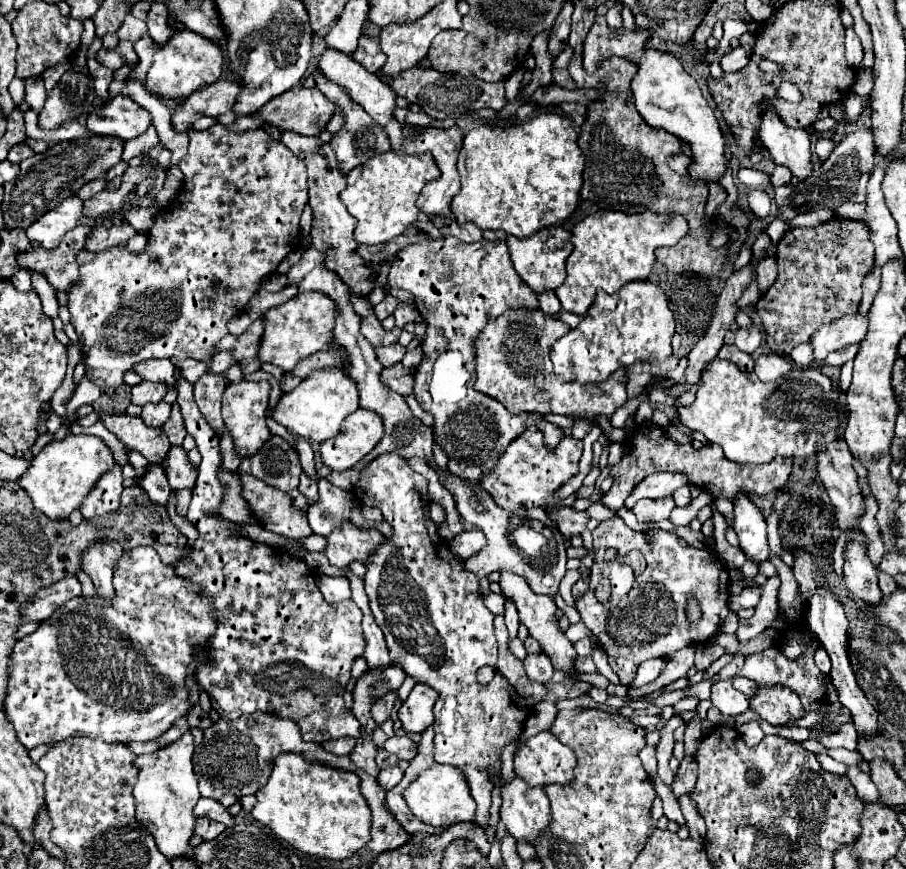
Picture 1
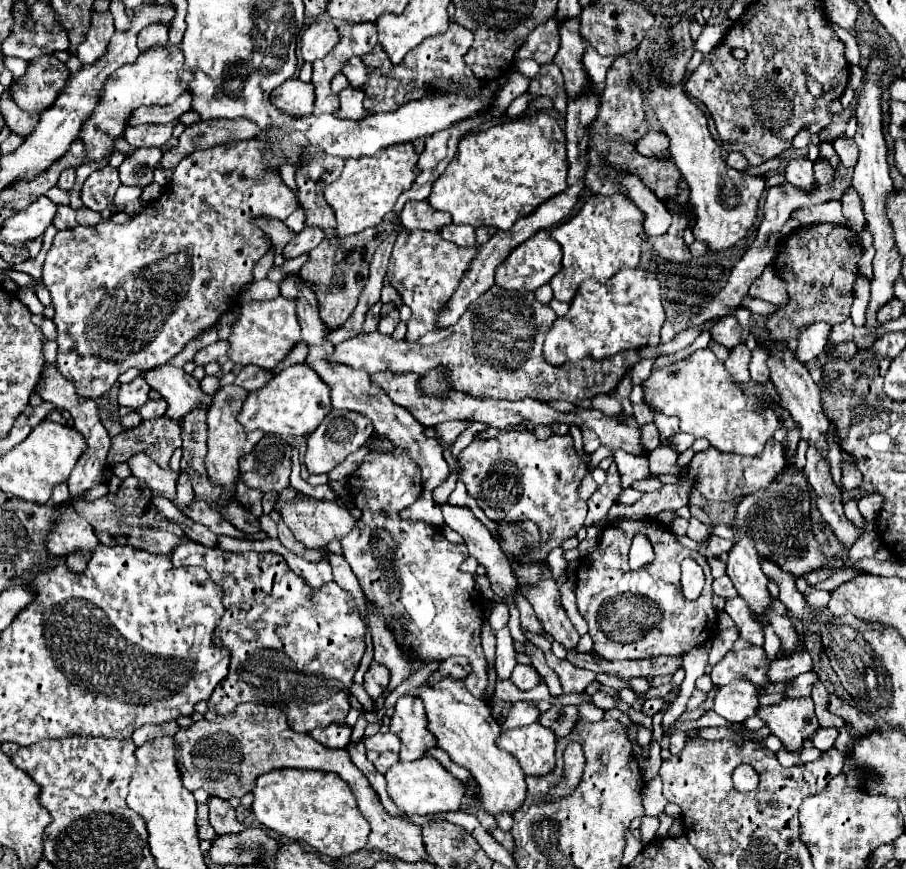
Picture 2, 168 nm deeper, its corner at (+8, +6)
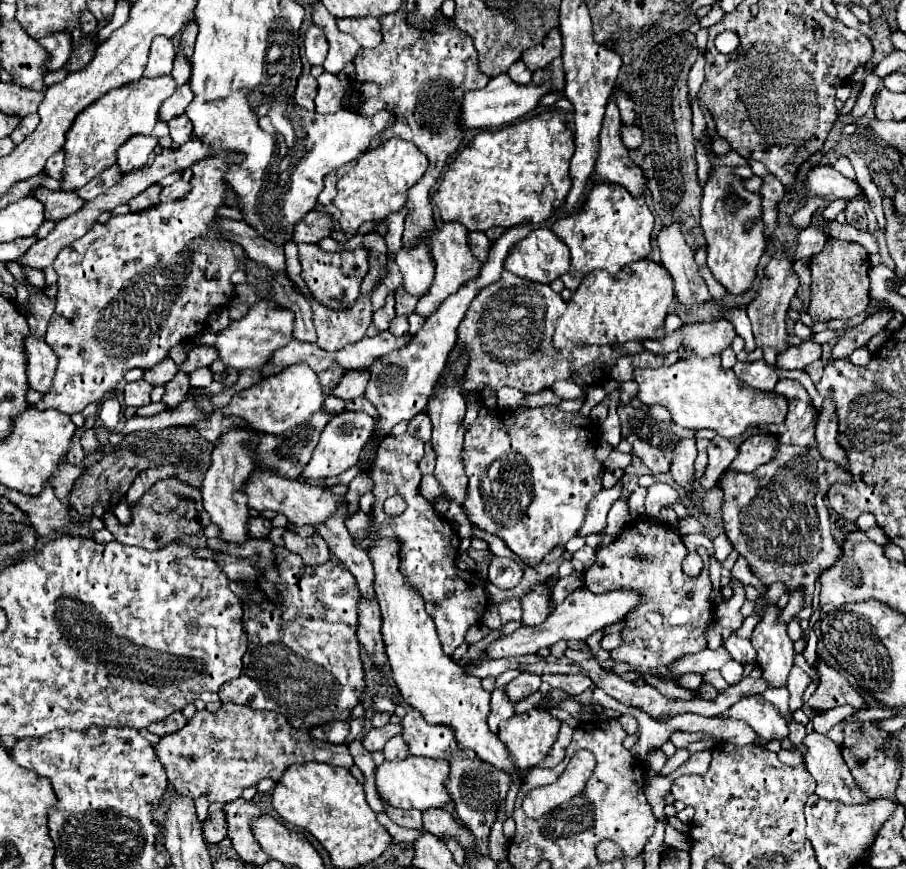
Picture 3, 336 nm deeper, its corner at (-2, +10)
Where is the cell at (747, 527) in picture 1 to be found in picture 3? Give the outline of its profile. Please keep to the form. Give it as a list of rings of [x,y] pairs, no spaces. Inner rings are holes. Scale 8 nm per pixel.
[[[776,604],[774,606],[768,606],[764,610],[762,622],[754,628],[754,632],[750,636],[750,642],[756,648],[756,664],[760,666],[762,678],[768,682],[770,688],[782,688],[782,686],[786,686],[786,678],[788,678],[788,674],[792,670],[792,664],[794,664],[792,640],[786,634],[786,624],[778,624],[776,622],[778,614],[780,614],[780,610],[776,608]]]

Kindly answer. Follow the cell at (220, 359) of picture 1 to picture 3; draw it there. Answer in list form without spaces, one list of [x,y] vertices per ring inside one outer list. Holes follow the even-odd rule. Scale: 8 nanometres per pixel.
[[[208,368],[194,370],[194,372],[190,374],[190,384],[192,384],[192,386],[198,386],[198,388],[210,386],[210,384],[212,384],[212,372],[210,372]]]

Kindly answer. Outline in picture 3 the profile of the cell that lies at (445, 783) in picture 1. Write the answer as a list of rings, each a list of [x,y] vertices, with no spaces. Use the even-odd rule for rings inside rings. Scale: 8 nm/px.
[[[408,756],[396,762],[384,760],[380,766],[376,766],[376,772],[374,772],[376,792],[380,800],[400,810],[410,810],[410,808],[428,810],[428,808],[446,806],[450,798],[448,798],[448,792],[444,790],[444,778],[448,778],[448,762],[434,760],[434,758],[418,758],[418,756]]]

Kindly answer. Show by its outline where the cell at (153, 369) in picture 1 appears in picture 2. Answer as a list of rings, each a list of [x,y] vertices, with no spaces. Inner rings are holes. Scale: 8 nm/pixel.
[[[160,364],[152,370],[146,370],[142,376],[154,390],[164,396],[164,400],[168,402],[166,416],[170,416],[172,420],[186,416],[198,402],[210,404],[210,396],[200,390],[198,380],[192,374],[186,374],[182,368]]]

